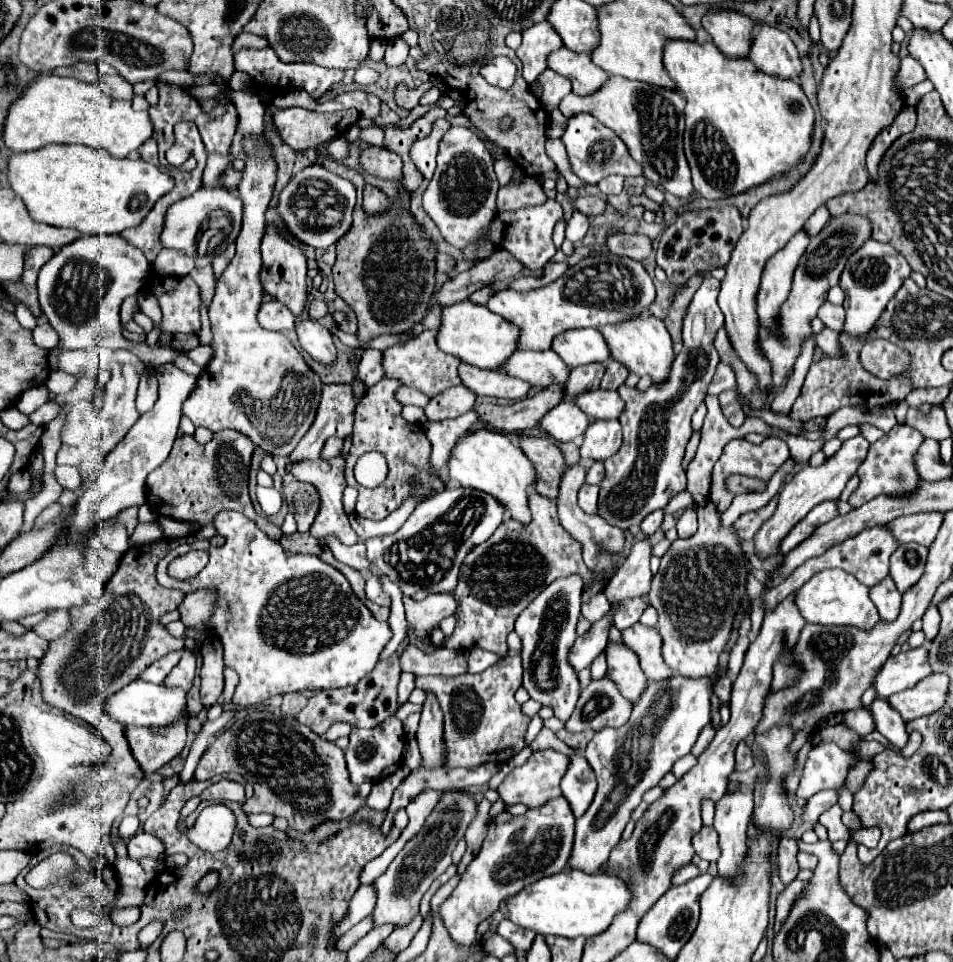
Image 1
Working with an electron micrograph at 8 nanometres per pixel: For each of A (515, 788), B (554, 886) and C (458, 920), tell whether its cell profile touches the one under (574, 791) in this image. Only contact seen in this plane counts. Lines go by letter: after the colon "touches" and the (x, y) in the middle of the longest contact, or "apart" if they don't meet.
A: touches (563, 776)
B: apart
C: touches (569, 805)

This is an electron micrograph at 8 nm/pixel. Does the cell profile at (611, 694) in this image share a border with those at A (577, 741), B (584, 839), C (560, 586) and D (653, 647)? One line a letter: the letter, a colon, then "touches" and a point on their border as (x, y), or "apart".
A: touches (580, 731)
B: touches (619, 726)
C: touches (574, 707)
D: apart

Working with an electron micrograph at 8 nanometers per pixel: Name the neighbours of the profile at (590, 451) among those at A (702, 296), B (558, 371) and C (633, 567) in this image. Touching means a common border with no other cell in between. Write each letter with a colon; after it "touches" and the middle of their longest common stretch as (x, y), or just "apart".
A: touches (621, 442)
B: apart
C: apart

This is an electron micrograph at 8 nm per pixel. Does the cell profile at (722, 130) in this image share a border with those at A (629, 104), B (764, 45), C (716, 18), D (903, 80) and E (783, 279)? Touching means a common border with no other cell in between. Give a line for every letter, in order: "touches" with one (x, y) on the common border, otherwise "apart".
A: touches (682, 138)
B: touches (768, 73)
C: touches (725, 54)
D: apart
E: apart

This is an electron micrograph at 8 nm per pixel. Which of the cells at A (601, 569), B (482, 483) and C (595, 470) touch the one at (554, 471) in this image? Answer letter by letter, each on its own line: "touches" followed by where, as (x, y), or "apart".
A: touches (559, 482)
B: touches (531, 463)
C: apart

